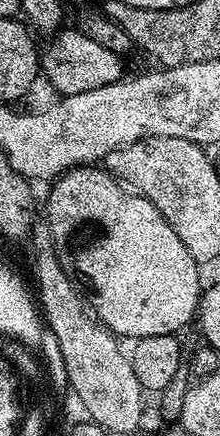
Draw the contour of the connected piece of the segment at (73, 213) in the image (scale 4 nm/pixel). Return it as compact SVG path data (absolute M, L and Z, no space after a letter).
M99 166L73 168L58 177L50 188L45 217L47 229L56 249L62 250L65 256L67 251L70 267L76 273L79 271L84 282L91 287L91 296L95 299L93 312L102 327L116 337L131 336L132 341L137 341L150 336L174 336L182 333L182 328L190 320L192 323L196 319L201 295L200 265L193 254L185 250L185 242L173 234L173 226L169 226L153 202L128 190Z

